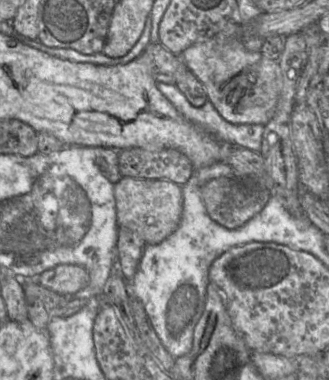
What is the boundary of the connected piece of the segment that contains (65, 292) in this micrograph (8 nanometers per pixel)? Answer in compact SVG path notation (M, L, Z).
M63 264L44 271L37 277L38 283L60 295L73 297L89 284L89 273L78 265Z

